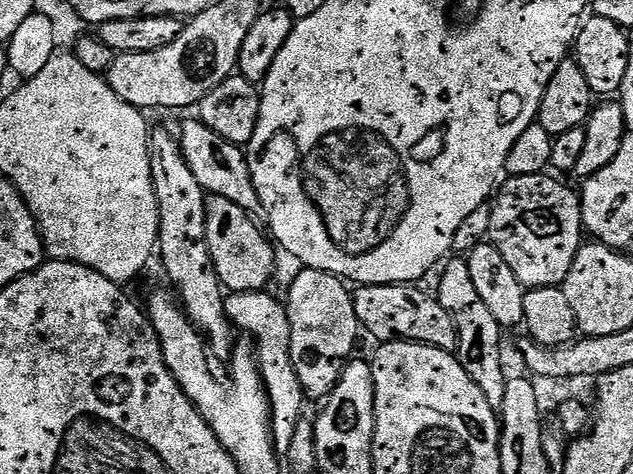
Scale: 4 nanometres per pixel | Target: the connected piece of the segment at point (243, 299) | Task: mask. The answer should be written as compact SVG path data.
M267 290L230 293L225 299L225 310L232 324L250 337L257 349L259 372L263 376L263 384L267 388L267 397L271 403L271 437L275 439L276 452L286 454L298 422L305 415L305 397L301 382L297 378L297 370L293 370L287 305L280 297L278 300L269 293Z

